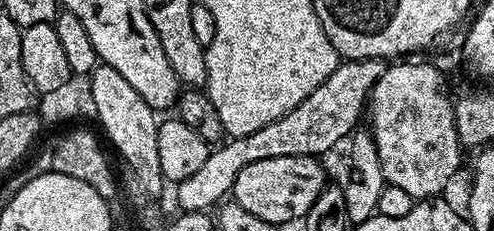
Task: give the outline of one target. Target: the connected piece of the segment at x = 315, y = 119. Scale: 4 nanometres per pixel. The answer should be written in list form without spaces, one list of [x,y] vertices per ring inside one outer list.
[[[361,58],[342,61],[339,66],[297,106],[285,116],[244,137],[231,138],[212,149],[200,171],[176,185],[177,200],[182,211],[198,213],[218,205],[233,189],[241,169],[259,160],[276,156],[323,156],[343,138],[352,135],[365,112],[372,87],[388,67],[383,58]]]

